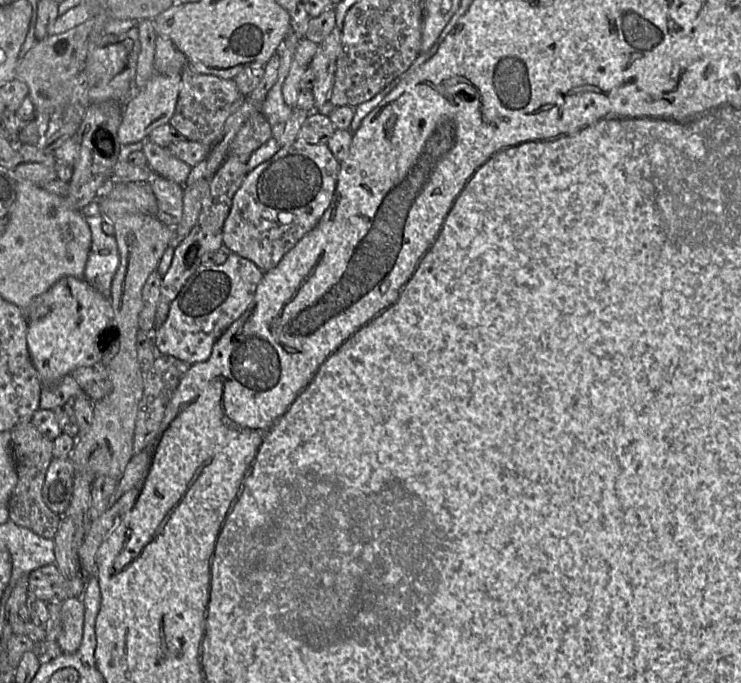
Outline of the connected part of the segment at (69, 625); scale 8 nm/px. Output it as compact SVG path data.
M81 598L66 599L59 604L62 630L57 644L63 654L76 652L81 644L84 629L85 606Z

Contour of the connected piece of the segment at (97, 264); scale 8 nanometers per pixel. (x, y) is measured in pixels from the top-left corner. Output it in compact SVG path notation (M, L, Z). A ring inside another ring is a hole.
M101 215L85 218L91 230L92 240L84 278L109 299L112 280L119 266L117 241L113 235L107 235L103 232Z

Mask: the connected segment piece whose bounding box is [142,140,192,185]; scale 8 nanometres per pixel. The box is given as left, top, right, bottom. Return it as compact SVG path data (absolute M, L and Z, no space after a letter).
M145 140L143 149L147 166L150 167L158 176L169 181L184 185L191 167L173 156L166 147Z

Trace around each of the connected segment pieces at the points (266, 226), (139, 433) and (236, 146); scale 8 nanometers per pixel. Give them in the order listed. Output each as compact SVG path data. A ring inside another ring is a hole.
M297 139L281 147L269 160L250 171L232 199L223 225L223 245L255 263L264 273L272 270L298 241L315 228L335 193L340 162L327 144L309 144Z
M158 355L151 369L148 372L145 372L143 395L138 406L138 413L134 430L134 455L144 451L146 447L154 440L161 422L165 416L167 406L181 379L190 367L190 364L173 356Z
M261 111L251 115L229 145L227 157L247 163L252 153L273 137L272 126Z

